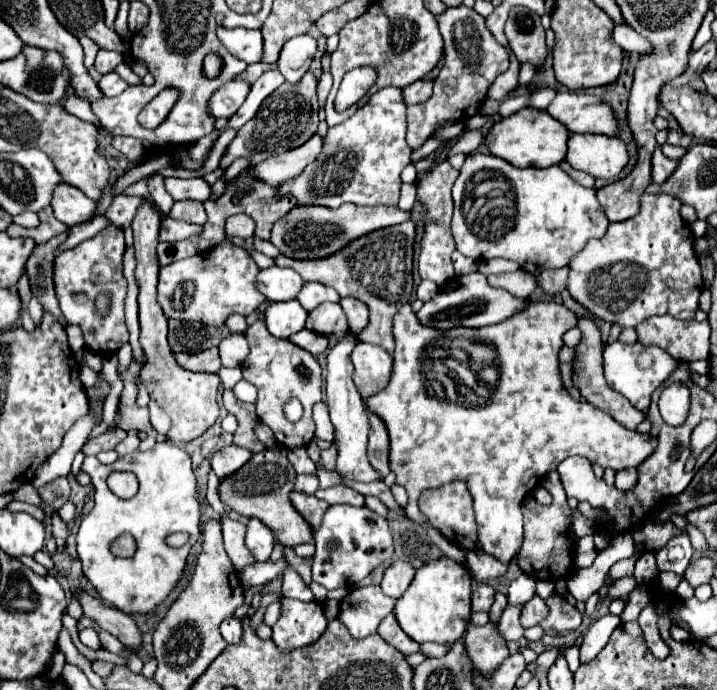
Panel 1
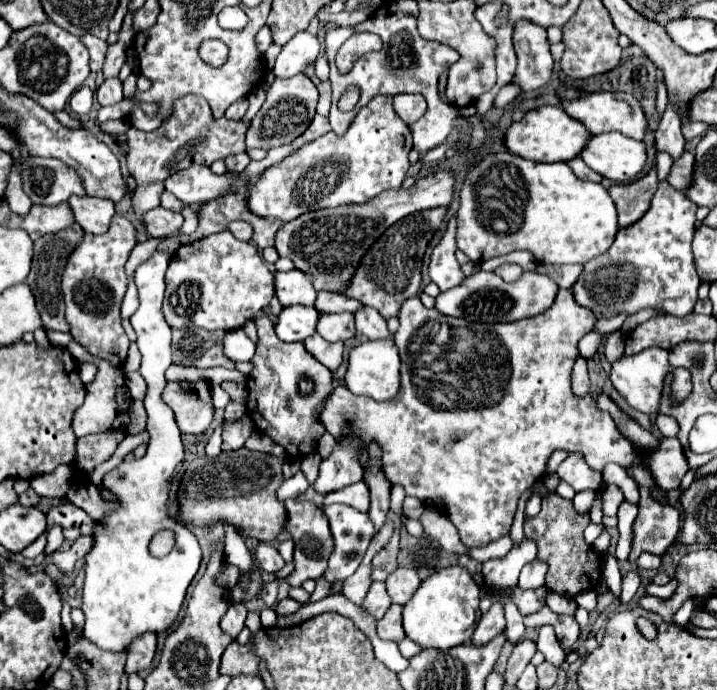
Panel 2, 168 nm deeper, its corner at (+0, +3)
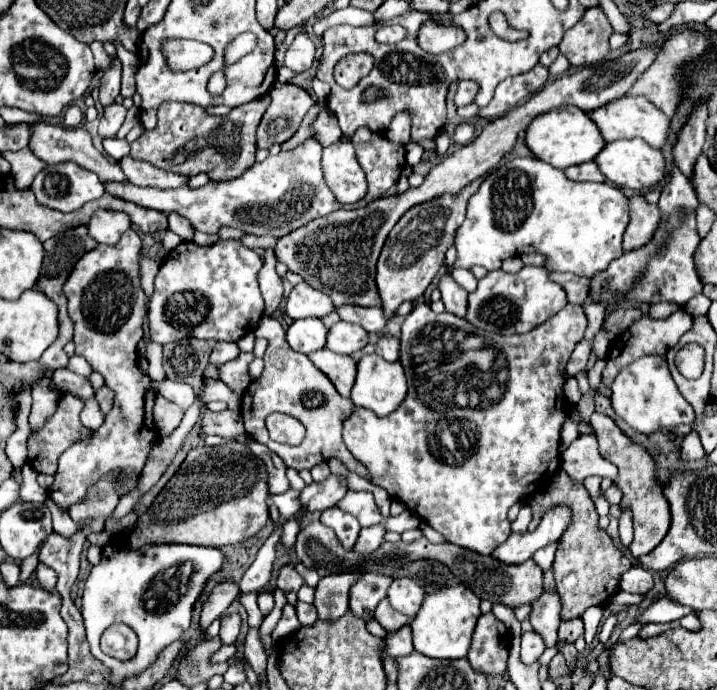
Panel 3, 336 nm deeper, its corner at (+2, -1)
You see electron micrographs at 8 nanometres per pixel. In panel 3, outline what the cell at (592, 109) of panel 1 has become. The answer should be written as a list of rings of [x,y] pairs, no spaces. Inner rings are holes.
[[[631,96],[617,98],[611,104],[605,104],[589,114],[595,120],[595,124],[601,128],[601,134],[605,136],[607,142],[621,140],[621,138],[643,138],[653,148],[663,148],[667,142],[671,120],[659,108],[655,108],[649,100],[645,100],[641,96],[639,98],[631,98]]]

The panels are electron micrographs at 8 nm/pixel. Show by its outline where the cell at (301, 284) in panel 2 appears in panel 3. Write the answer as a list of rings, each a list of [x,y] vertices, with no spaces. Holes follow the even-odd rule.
[[[297,284],[287,298],[287,314],[293,320],[299,318],[325,318],[335,312],[333,302],[323,292],[317,292],[309,284]]]

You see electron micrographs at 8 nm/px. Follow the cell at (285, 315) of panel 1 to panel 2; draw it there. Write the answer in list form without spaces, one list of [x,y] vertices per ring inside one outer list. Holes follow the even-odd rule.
[[[291,306],[291,308],[283,308],[277,324],[275,324],[275,332],[281,340],[285,342],[303,342],[305,338],[315,334],[315,324],[317,324],[317,310],[311,306]]]

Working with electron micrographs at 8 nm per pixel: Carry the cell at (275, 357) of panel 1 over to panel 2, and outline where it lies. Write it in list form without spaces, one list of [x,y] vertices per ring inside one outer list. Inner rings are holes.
[[[261,316],[257,322],[257,352],[251,358],[253,370],[247,376],[247,412],[255,426],[271,436],[285,452],[293,458],[303,458],[311,454],[317,446],[319,436],[325,432],[321,422],[313,420],[315,406],[333,392],[331,388],[331,370],[319,364],[305,346],[287,344],[277,338],[273,322],[267,316]],[[297,396],[297,404],[295,404]],[[287,398],[291,398],[291,408],[287,408]]]

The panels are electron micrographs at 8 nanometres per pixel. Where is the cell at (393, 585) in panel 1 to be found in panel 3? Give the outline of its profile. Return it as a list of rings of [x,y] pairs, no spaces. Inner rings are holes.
[[[397,578],[387,590],[387,598],[395,610],[403,612],[405,616],[409,616],[409,620],[413,620],[415,612],[421,608],[425,592],[411,578]]]

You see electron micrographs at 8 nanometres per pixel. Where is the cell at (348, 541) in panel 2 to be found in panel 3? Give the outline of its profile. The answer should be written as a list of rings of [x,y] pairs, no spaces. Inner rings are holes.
[[[333,506],[333,508],[321,512],[321,524],[329,526],[337,534],[337,538],[341,540],[341,544],[347,550],[351,550],[355,546],[359,530],[361,530],[361,526],[359,526],[359,522],[357,522],[355,516],[351,516],[347,512],[339,510],[337,506]]]

